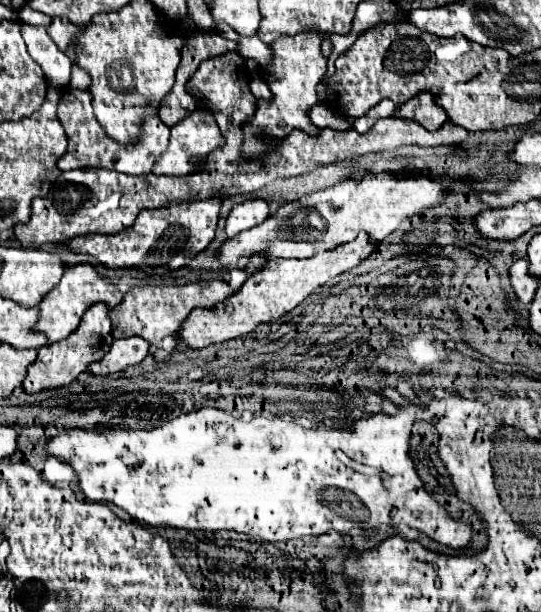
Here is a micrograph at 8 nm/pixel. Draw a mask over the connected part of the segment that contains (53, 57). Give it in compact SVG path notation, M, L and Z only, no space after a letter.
M23 25L23 39L27 45L29 55L41 65L45 71L45 77L55 87L67 87L69 75L71 75L71 61L63 51L57 49L57 45L51 41L47 29Z

